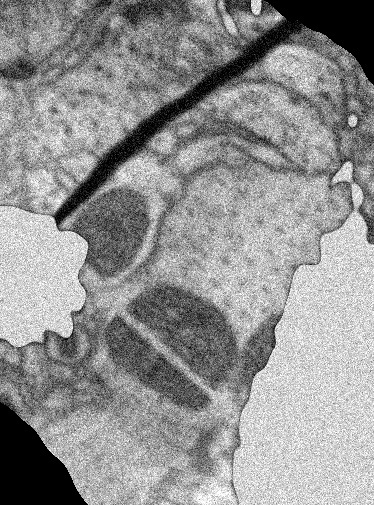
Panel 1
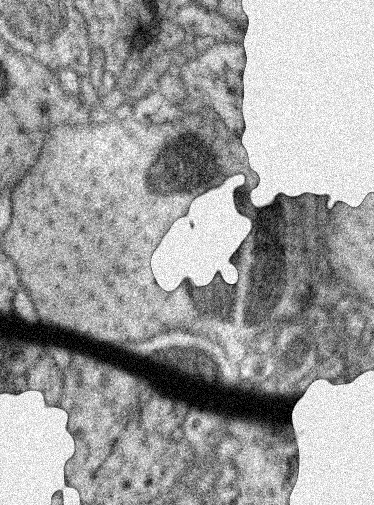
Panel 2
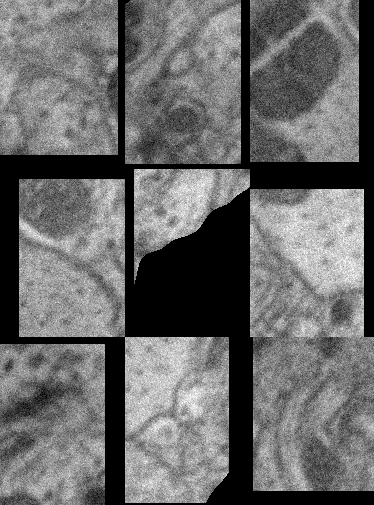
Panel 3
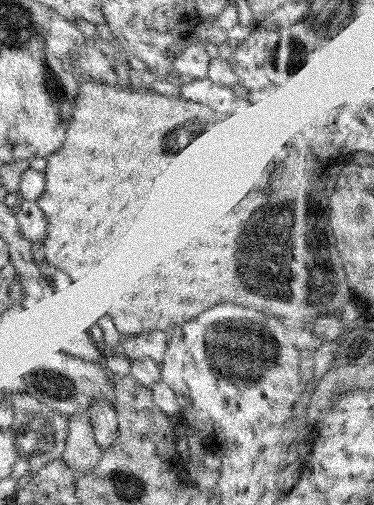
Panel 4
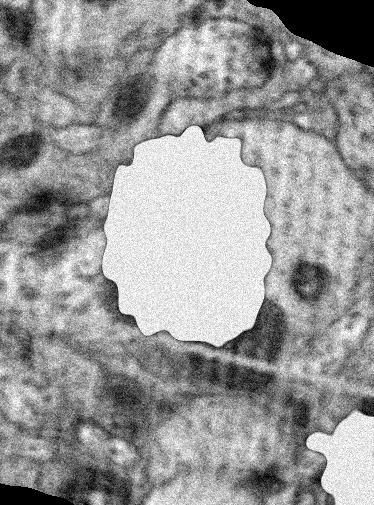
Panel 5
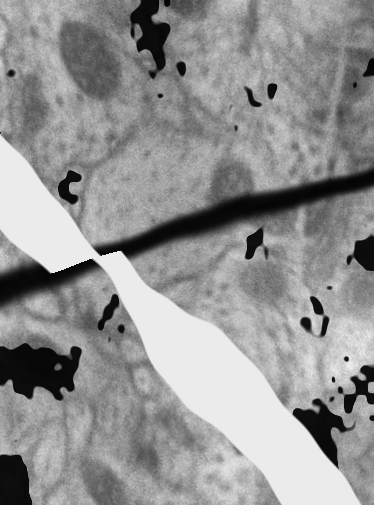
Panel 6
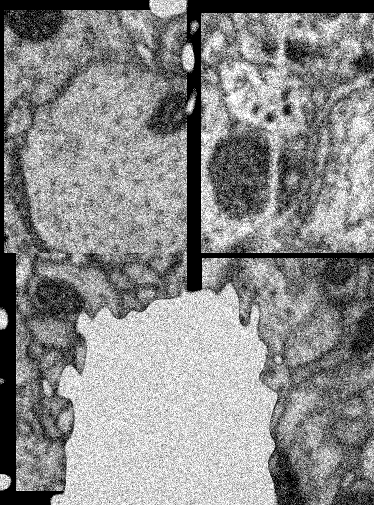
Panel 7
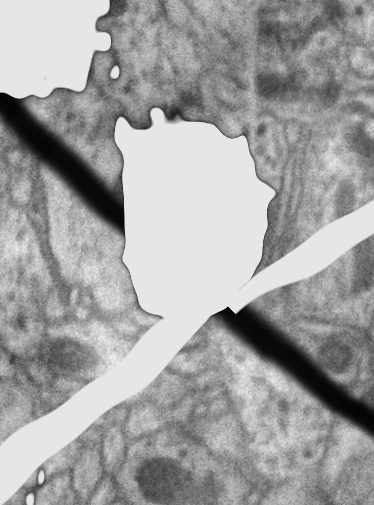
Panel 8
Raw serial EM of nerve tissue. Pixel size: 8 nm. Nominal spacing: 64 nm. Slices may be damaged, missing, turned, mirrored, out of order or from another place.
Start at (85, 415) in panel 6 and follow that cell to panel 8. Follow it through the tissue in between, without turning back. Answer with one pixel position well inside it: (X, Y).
(114, 447)

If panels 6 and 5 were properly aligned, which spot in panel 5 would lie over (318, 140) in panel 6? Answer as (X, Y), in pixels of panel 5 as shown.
(331, 373)

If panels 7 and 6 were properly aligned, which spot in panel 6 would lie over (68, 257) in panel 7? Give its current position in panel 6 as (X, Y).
(61, 316)

